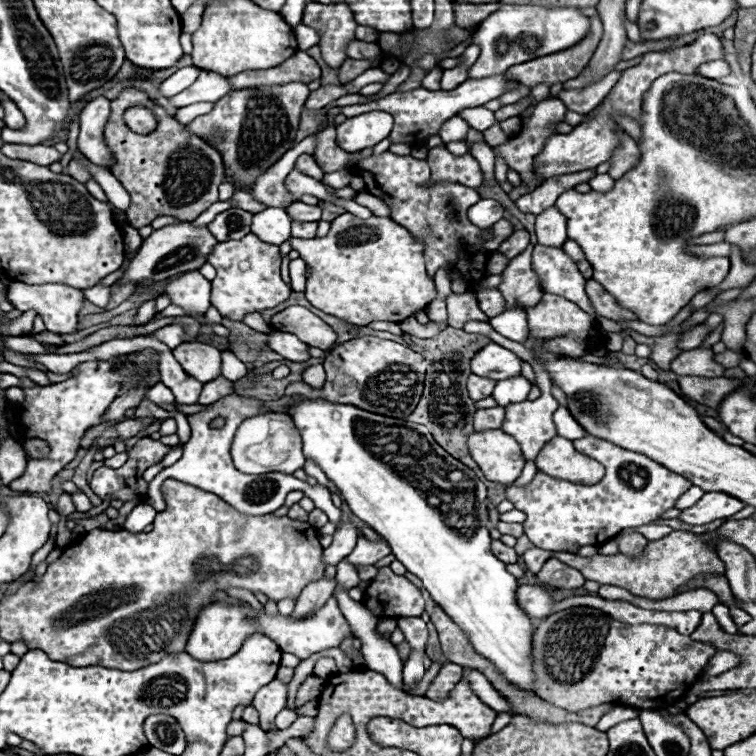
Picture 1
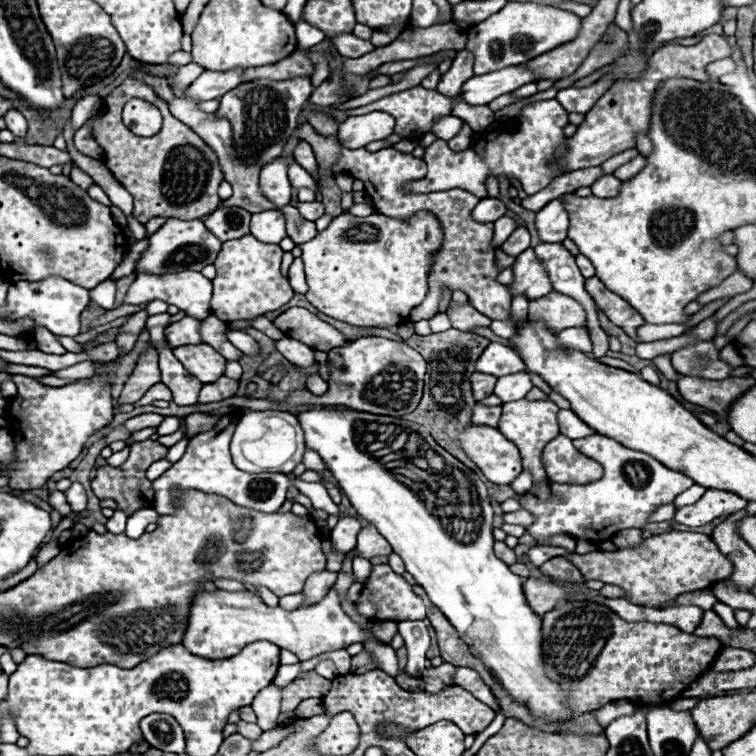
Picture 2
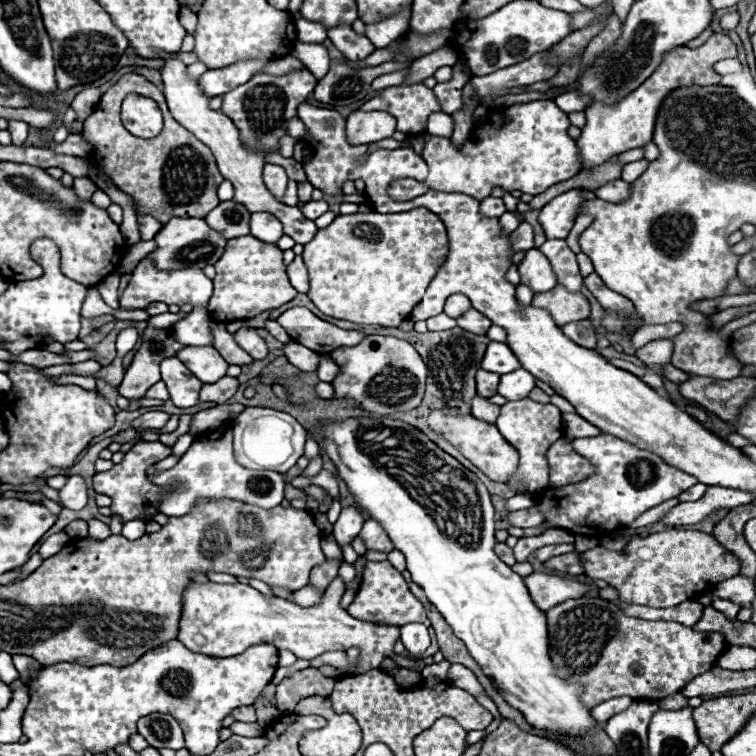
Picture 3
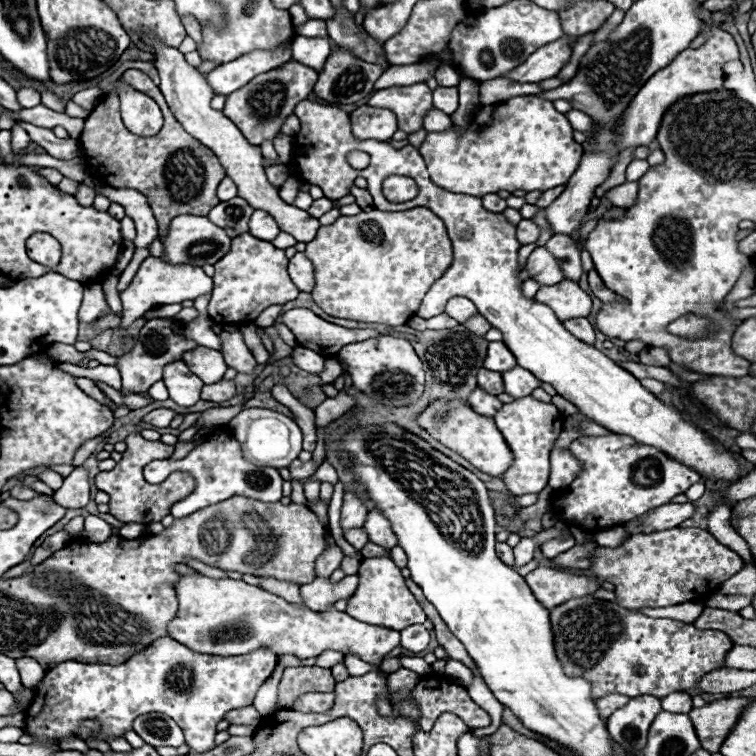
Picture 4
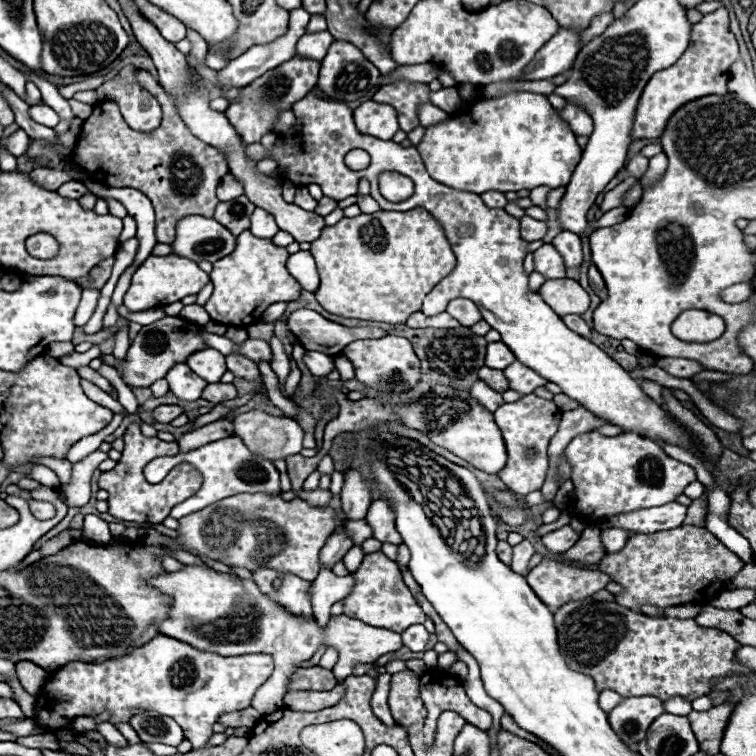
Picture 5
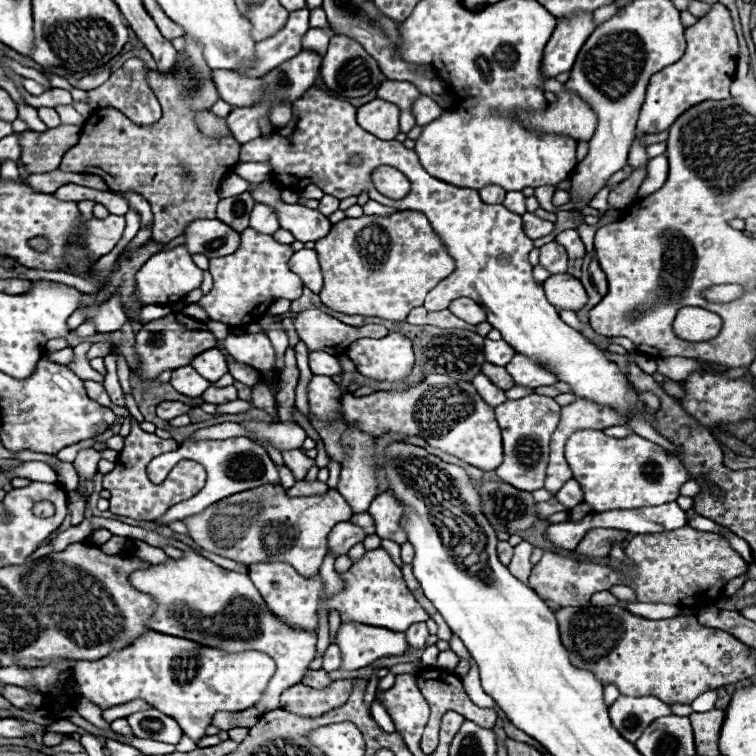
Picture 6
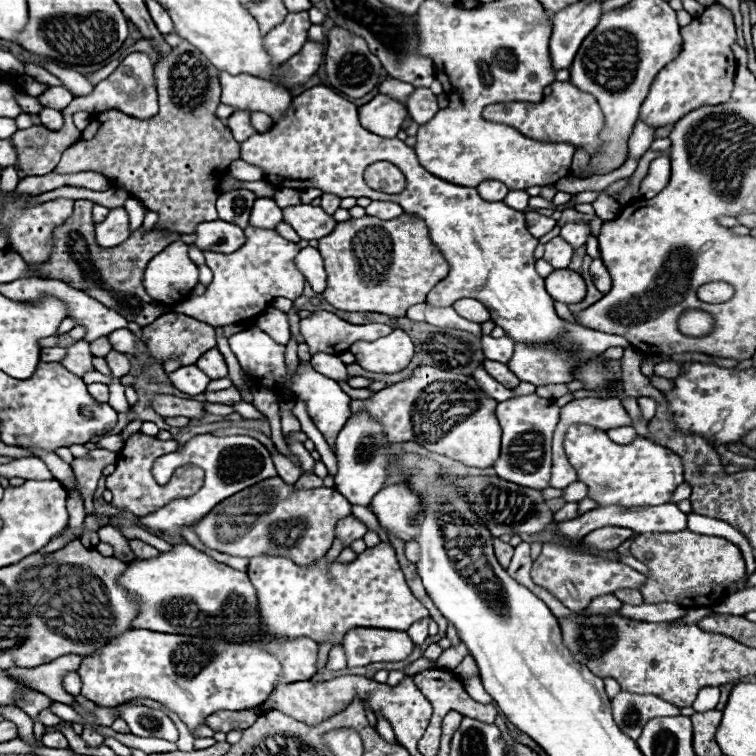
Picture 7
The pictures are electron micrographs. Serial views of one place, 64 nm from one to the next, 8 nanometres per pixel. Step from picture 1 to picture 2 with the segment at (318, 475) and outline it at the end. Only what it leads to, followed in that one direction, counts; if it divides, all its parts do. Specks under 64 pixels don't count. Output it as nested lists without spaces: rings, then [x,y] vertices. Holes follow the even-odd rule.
[[[306,450],[306,454],[304,454],[304,466],[306,466],[306,470],[314,470],[314,472],[318,472],[320,476],[324,476],[324,462],[320,460],[320,456],[316,454],[316,452],[312,452],[312,450]]]

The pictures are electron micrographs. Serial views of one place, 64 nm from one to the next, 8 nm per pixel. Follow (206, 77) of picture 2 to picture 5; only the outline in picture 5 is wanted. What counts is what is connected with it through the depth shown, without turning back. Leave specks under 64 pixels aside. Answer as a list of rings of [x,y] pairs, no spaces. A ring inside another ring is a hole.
[[[294,8],[290,10],[290,26],[288,26],[288,32],[280,38],[276,38],[274,42],[270,44],[264,44],[264,46],[252,46],[248,52],[244,52],[242,56],[234,58],[228,62],[228,66],[224,66],[222,70],[218,70],[216,78],[220,82],[220,86],[224,90],[230,90],[230,88],[244,88],[248,86],[252,80],[256,80],[258,76],[266,74],[268,70],[274,70],[278,68],[282,62],[288,62],[290,58],[296,56],[296,42],[302,34],[306,34],[306,24],[310,20],[310,14],[304,10],[304,8]]]

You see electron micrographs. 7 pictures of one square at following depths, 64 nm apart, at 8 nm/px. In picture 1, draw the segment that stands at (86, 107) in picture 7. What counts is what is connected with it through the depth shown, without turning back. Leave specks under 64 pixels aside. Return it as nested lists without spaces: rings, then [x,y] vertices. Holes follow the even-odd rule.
[[[140,106],[126,110],[124,118],[126,118],[126,124],[138,134],[148,134],[156,128],[156,118],[152,116],[152,112],[146,108],[140,108]]]

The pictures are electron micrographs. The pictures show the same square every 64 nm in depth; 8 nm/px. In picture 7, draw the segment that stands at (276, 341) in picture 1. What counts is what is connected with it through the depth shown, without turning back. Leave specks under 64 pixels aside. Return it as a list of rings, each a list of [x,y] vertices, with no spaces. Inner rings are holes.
[[[318,352],[312,356],[310,360],[312,368],[318,370],[320,374],[332,378],[332,380],[348,380],[348,374],[346,374],[346,364],[338,358],[338,356],[332,356],[332,354],[324,354],[324,352]]]

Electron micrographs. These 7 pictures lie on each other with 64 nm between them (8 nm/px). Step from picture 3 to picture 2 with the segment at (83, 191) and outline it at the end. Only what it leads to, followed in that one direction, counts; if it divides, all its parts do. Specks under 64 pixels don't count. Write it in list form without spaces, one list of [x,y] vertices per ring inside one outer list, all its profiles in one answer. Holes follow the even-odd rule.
[[[76,166],[70,170],[70,178],[72,178],[74,184],[82,186],[84,190],[88,190],[88,186],[90,186],[90,182],[92,182],[92,178],[90,178],[86,172],[82,172],[80,168],[76,168]]]

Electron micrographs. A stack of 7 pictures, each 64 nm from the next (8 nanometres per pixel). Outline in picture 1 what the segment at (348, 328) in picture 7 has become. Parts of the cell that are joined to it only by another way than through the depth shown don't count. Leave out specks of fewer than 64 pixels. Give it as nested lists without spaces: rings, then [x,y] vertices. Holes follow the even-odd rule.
[[[288,306],[270,318],[270,326],[296,334],[308,346],[328,350],[336,342],[334,330],[304,306]]]

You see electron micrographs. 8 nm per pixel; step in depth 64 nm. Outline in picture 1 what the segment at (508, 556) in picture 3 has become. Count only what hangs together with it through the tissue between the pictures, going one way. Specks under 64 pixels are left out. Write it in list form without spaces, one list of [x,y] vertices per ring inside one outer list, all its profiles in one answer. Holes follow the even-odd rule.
[[[494,540],[494,542],[492,542],[492,552],[494,552],[504,564],[514,564],[514,562],[518,562],[518,554],[514,552],[514,548],[502,544],[500,540]]]

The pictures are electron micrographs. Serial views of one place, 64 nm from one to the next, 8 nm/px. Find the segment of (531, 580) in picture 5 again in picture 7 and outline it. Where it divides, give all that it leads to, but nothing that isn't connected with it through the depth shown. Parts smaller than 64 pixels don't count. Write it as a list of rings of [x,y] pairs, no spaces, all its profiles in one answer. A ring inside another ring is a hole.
[[[544,544],[542,554],[538,556],[532,568],[532,582],[548,590],[556,600],[560,600],[572,612],[582,612],[592,598],[602,594],[614,594],[620,588],[640,590],[644,580],[646,580],[644,574],[636,572],[634,568],[622,562],[606,560],[586,552],[580,546],[568,546],[568,544]]]

